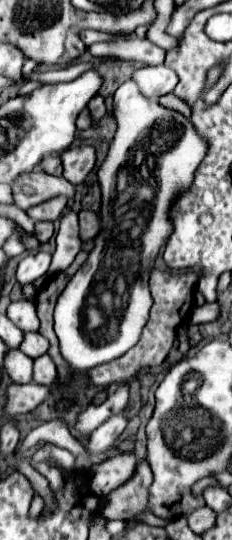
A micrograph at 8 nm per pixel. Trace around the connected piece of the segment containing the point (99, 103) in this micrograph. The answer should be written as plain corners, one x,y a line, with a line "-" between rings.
95,96
91,102
89,102
89,112
91,112
91,122
97,124
97,120
101,120
105,116
105,100
103,96

